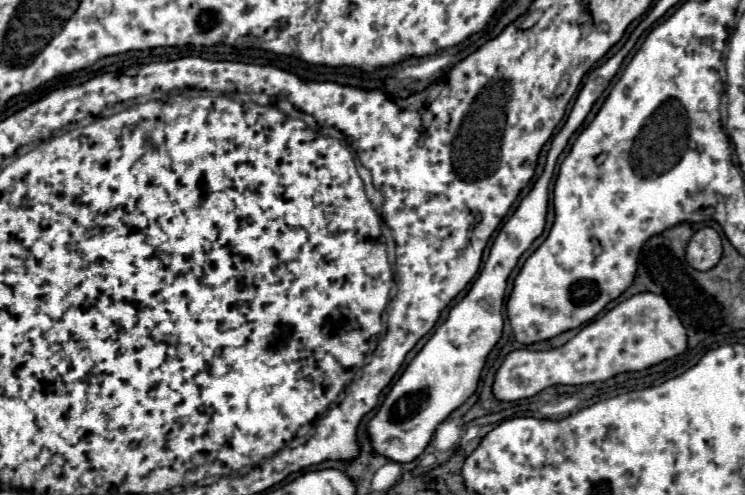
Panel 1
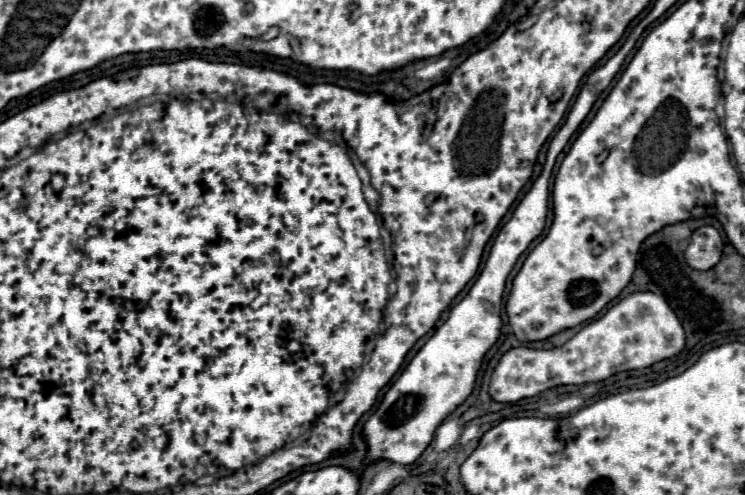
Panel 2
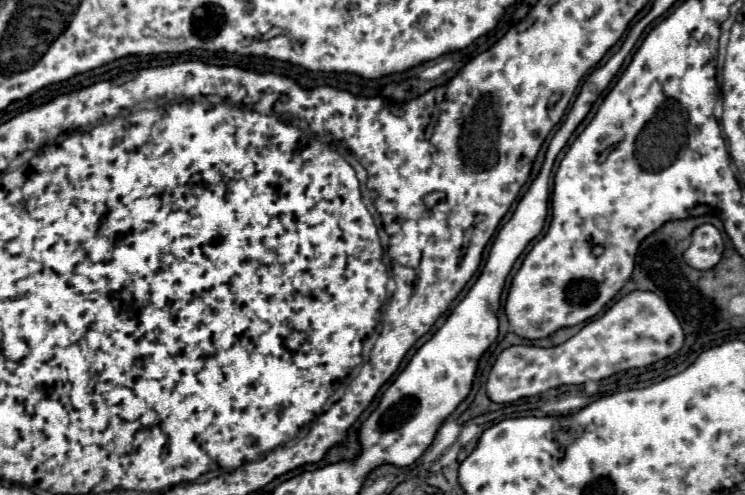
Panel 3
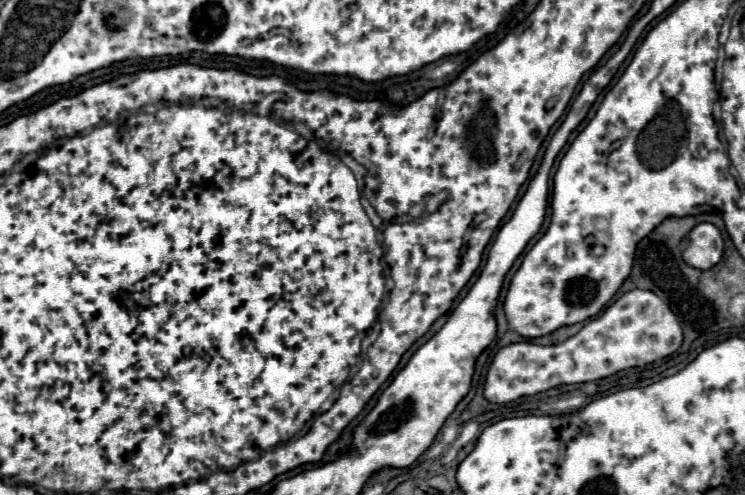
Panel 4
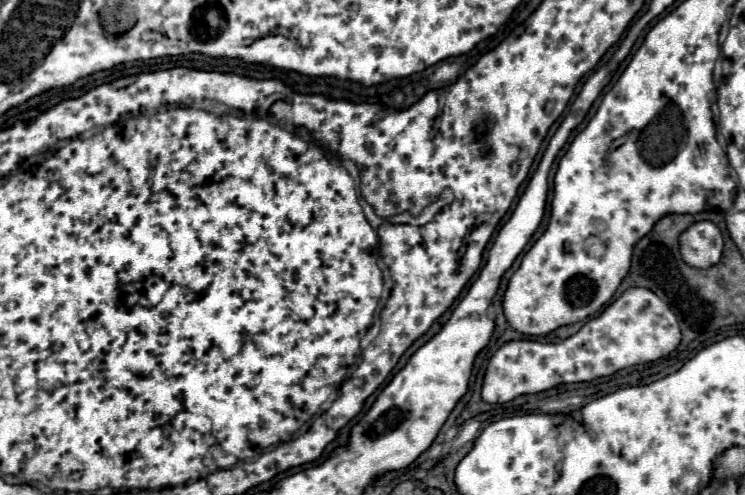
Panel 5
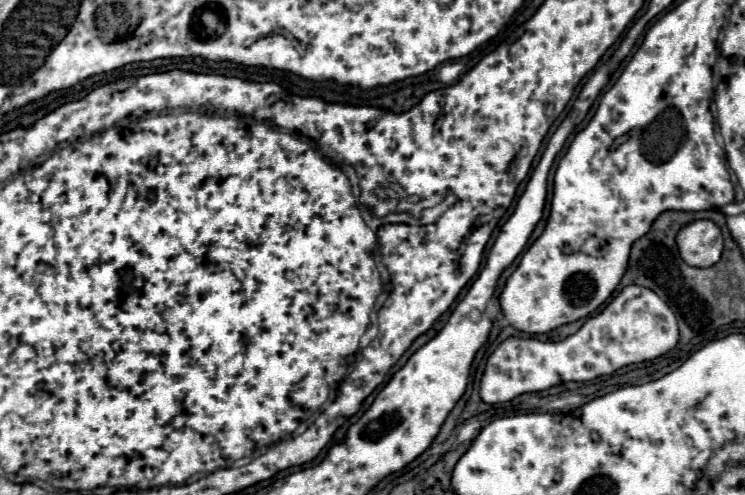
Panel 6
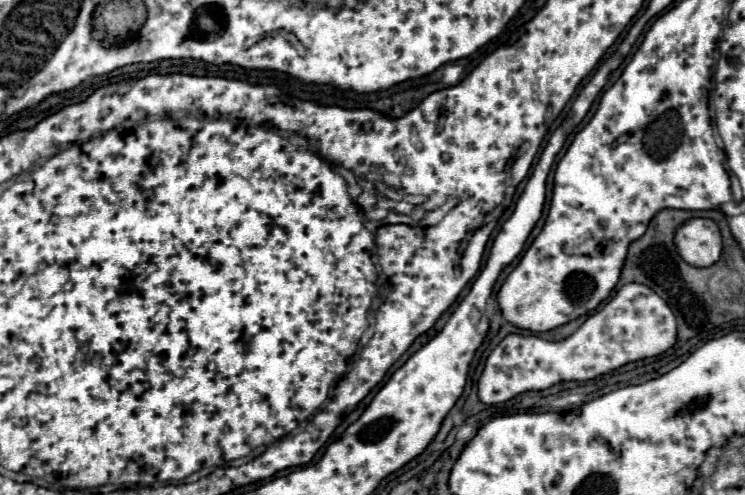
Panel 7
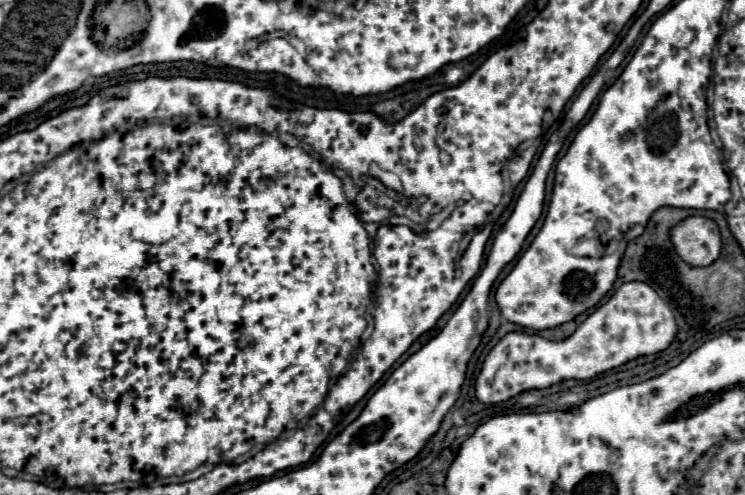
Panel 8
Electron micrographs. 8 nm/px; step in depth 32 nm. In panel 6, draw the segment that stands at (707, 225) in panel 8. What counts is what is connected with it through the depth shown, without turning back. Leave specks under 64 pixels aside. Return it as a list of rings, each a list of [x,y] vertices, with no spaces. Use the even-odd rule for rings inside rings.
[[[696,220],[676,236],[682,260],[696,268],[710,268],[722,254],[722,232],[712,220]]]

